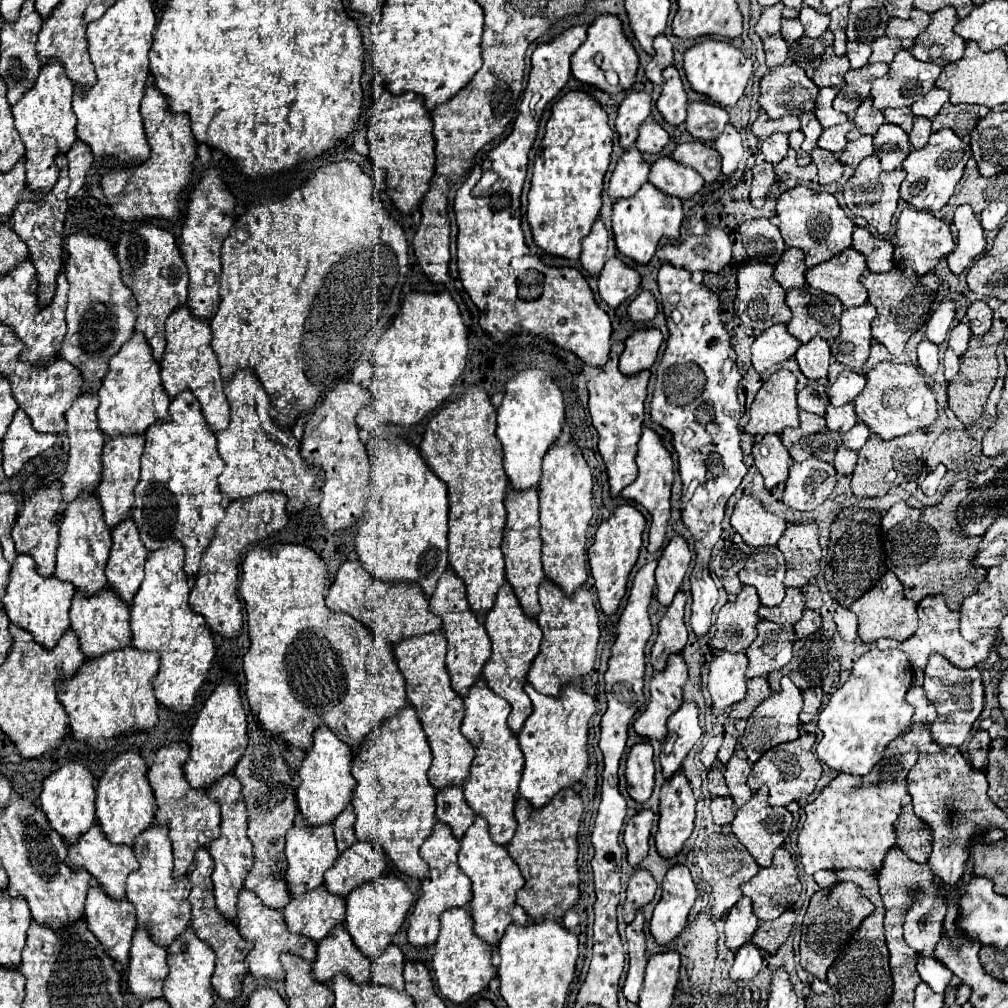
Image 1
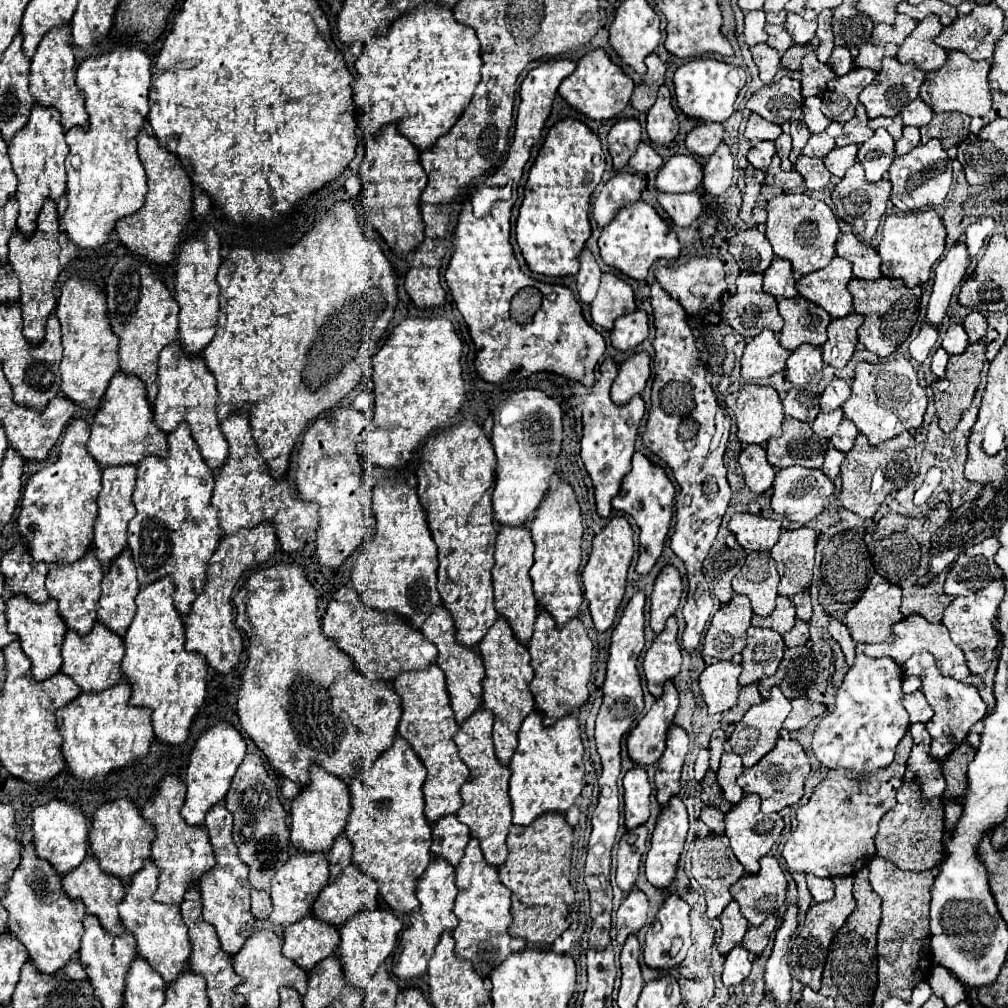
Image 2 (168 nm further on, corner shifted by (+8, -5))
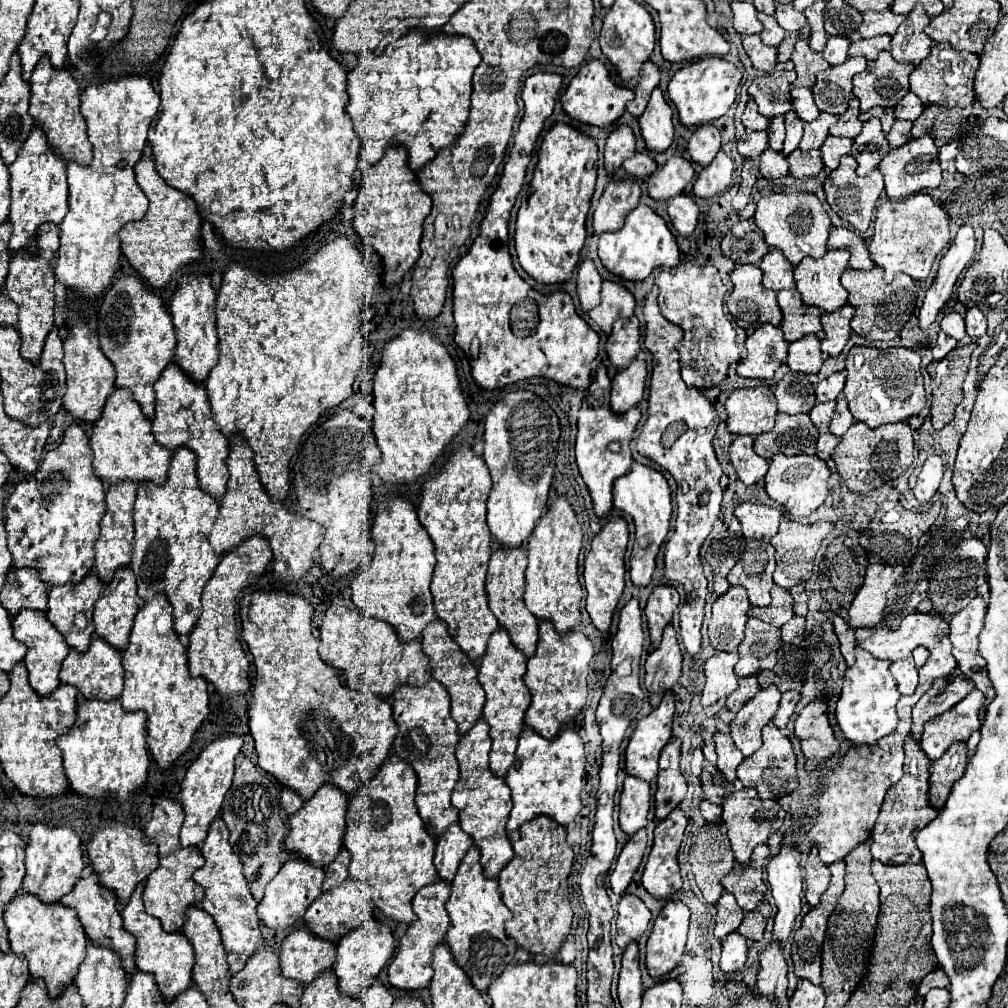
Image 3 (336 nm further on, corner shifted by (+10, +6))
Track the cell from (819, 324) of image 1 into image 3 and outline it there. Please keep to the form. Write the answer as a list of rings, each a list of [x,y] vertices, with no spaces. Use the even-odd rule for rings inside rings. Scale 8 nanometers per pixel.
[[[791,288],[791,290],[781,290],[777,294],[779,298],[779,308],[783,312],[783,322],[781,330],[785,332],[787,342],[795,342],[807,334],[817,334],[821,336],[821,310],[815,306],[805,306],[801,302],[801,294]]]

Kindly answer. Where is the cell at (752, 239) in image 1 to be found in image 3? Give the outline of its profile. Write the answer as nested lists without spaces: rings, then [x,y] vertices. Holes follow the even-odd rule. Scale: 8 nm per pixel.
[[[741,220],[729,228],[721,240],[721,250],[737,266],[741,264],[759,264],[769,252],[769,246],[763,242],[761,230],[753,220]]]

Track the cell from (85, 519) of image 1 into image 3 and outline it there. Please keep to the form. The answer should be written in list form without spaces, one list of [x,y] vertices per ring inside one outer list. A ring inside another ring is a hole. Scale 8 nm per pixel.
[[[87,574],[83,582],[75,586],[53,586],[49,590],[49,610],[47,618],[57,626],[57,630],[63,634],[67,646],[75,648],[77,652],[87,652],[91,640],[93,640],[93,606],[99,600],[103,592],[103,582],[95,578],[95,574]]]

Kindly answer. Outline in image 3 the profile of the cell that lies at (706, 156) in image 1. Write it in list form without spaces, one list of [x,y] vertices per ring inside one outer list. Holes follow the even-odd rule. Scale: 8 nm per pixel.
[[[673,156],[661,170],[649,176],[647,192],[653,200],[669,200],[685,190],[693,180],[693,166],[683,156]]]

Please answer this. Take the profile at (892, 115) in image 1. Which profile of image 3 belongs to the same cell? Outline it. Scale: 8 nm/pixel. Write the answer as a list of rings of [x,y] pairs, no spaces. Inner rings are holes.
[[[877,106],[877,108],[871,108],[871,110],[859,114],[859,120],[861,120],[861,122],[867,122],[869,118],[879,118],[881,124],[883,124],[883,132],[885,132],[885,134],[891,130],[891,126],[893,126],[893,122],[895,122],[893,108],[879,108],[879,106]]]

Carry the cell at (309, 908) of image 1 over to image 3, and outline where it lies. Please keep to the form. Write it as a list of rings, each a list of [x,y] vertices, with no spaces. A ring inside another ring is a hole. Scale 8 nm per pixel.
[[[301,926],[293,930],[279,948],[281,974],[305,986],[333,966],[335,952],[337,948],[331,942],[317,938],[309,928]]]

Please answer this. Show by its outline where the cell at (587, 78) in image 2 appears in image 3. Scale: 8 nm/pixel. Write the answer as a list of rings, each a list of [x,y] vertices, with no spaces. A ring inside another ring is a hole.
[[[589,60],[581,66],[579,74],[573,76],[571,84],[561,96],[561,104],[567,116],[571,116],[573,120],[579,120],[591,126],[609,126],[621,118],[621,114],[625,112],[625,104],[633,100],[633,96],[635,94],[631,90],[621,88],[611,80],[607,68],[599,60]]]

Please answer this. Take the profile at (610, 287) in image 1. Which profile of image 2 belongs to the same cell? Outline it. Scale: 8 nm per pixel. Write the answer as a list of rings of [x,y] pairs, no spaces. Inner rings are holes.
[[[613,273],[601,275],[601,285],[597,297],[591,303],[591,317],[603,329],[613,329],[617,317],[631,313],[635,309],[633,289],[623,279]]]

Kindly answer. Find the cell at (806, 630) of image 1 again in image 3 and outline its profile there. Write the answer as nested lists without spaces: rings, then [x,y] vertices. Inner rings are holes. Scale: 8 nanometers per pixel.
[[[793,616],[793,618],[781,628],[783,640],[785,640],[787,644],[795,644],[795,646],[801,646],[801,644],[803,644],[803,632],[805,632],[805,618],[801,618],[801,616]]]

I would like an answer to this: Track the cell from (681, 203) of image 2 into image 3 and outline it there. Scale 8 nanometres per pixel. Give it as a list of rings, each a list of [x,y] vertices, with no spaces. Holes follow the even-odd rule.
[[[679,194],[677,198],[669,198],[667,200],[667,212],[669,212],[669,220],[671,220],[673,228],[681,236],[691,238],[693,230],[697,226],[697,220],[699,220],[699,208],[697,208],[693,196]]]

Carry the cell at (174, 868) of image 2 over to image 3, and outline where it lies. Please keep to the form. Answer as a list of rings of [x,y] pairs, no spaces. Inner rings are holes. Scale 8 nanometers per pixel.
[[[161,798],[153,810],[153,818],[147,822],[147,828],[145,828],[147,840],[157,842],[161,866],[147,878],[143,902],[145,902],[147,914],[161,920],[161,926],[167,932],[181,932],[183,924],[185,924],[187,908],[199,904],[203,898],[203,890],[191,880],[191,876],[197,868],[201,868],[205,864],[205,860],[197,848],[185,848],[185,850],[181,848],[179,828],[183,824],[183,818],[185,818],[185,814],[183,814],[179,802],[169,800],[169,798]]]

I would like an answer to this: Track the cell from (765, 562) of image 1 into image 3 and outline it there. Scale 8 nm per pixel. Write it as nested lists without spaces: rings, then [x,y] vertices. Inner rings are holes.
[[[753,540],[729,572],[729,584],[747,588],[753,606],[767,606],[771,602],[769,590],[773,588],[775,572],[773,552],[775,550],[767,540]]]

